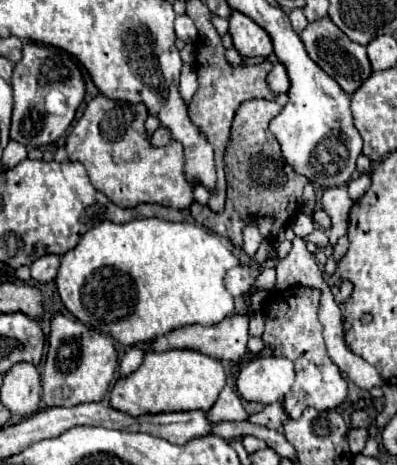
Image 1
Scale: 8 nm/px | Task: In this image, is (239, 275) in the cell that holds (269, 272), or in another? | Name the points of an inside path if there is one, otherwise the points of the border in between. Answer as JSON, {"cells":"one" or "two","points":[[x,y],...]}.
{"cells":"two","points":[[245,297],[245,294],[250,292],[250,290],[254,288],[260,270]]}

